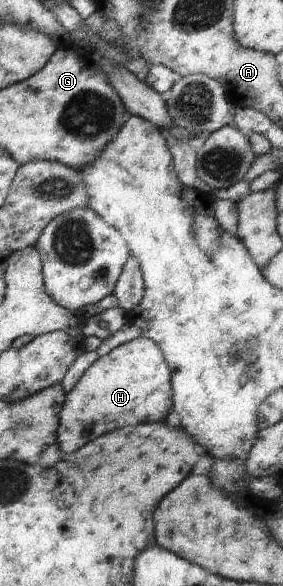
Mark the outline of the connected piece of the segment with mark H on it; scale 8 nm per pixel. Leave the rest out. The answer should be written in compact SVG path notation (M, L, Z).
M140 335L111 351L100 353L71 391L64 394L55 432L61 453L73 453L87 441L125 425L163 421L171 407L169 381L170 371L152 339Z

